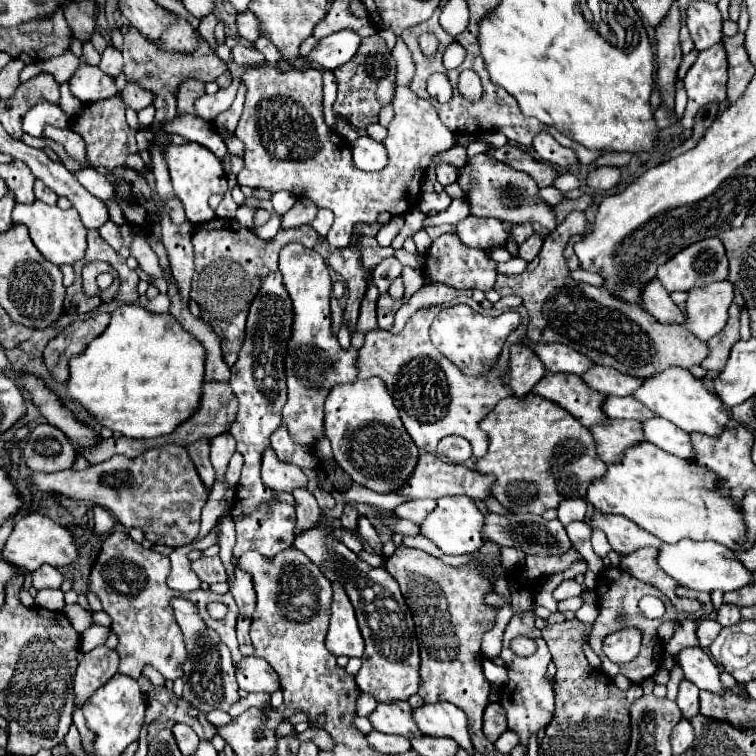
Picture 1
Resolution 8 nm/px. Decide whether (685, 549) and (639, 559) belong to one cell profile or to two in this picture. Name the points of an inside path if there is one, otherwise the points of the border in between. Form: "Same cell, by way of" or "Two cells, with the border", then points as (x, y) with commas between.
Two cells, with the border (657, 549), (656, 560), (658, 566), (661, 569), (664, 569), (666, 571), (666, 574), (668, 574), (669, 577), (672, 577), (679, 585)

